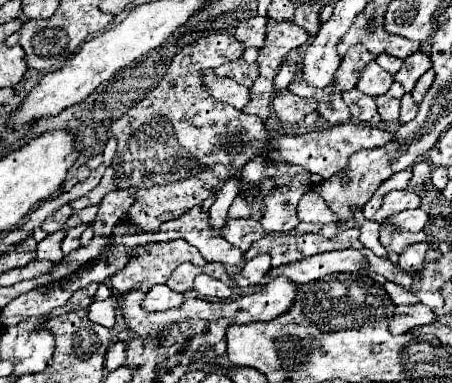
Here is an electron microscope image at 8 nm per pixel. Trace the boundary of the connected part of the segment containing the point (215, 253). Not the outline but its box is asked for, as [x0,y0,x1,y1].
[159,207,243,267]

